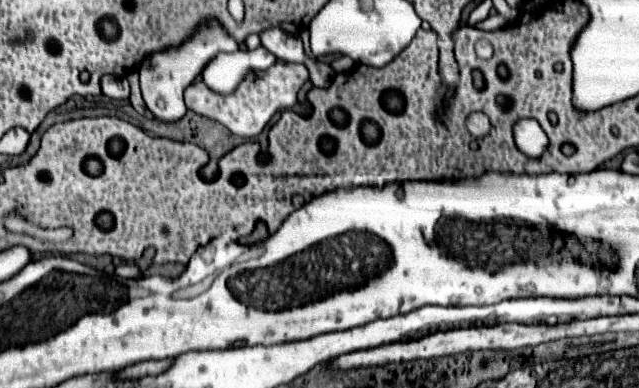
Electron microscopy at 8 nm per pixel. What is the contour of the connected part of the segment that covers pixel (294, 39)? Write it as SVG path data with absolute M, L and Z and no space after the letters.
M273 27L259 33L259 37L261 37L261 45L269 49L273 55L277 55L281 61L303 63L303 59L307 59L307 55L303 53L303 43L299 35L291 35L283 29Z

